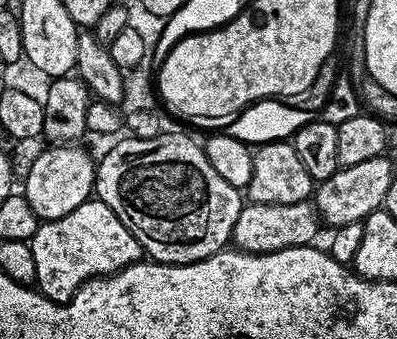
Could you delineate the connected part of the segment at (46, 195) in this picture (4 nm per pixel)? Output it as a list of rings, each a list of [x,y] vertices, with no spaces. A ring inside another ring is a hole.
[[[80,145],[45,146],[37,159],[33,163],[27,164],[26,171],[28,171],[28,176],[24,179],[22,194],[26,197],[26,201],[30,201],[30,209],[34,209],[34,213],[41,221],[66,217],[66,213],[74,213],[74,209],[78,209],[78,205],[93,198],[96,186],[96,163],[80,148]]]

